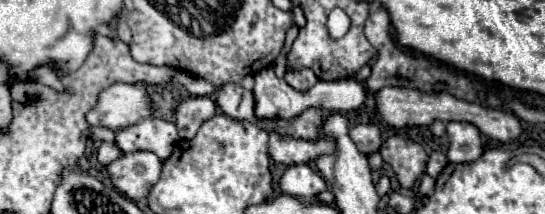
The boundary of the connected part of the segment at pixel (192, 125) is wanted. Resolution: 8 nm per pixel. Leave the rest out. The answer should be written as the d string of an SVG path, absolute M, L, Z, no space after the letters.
M188 96L176 108L176 128L180 138L196 136L202 122L210 118L210 96Z

